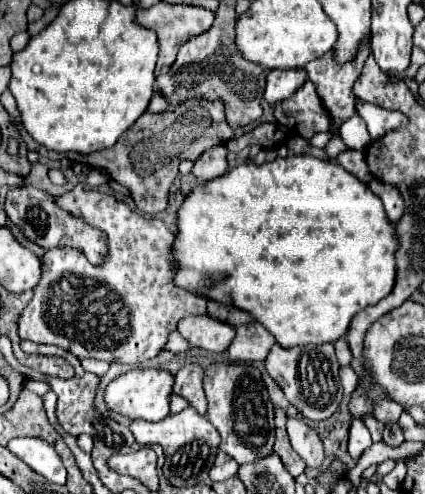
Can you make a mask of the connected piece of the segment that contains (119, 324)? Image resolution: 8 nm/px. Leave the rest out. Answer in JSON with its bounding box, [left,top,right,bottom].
[18,186,206,364]

